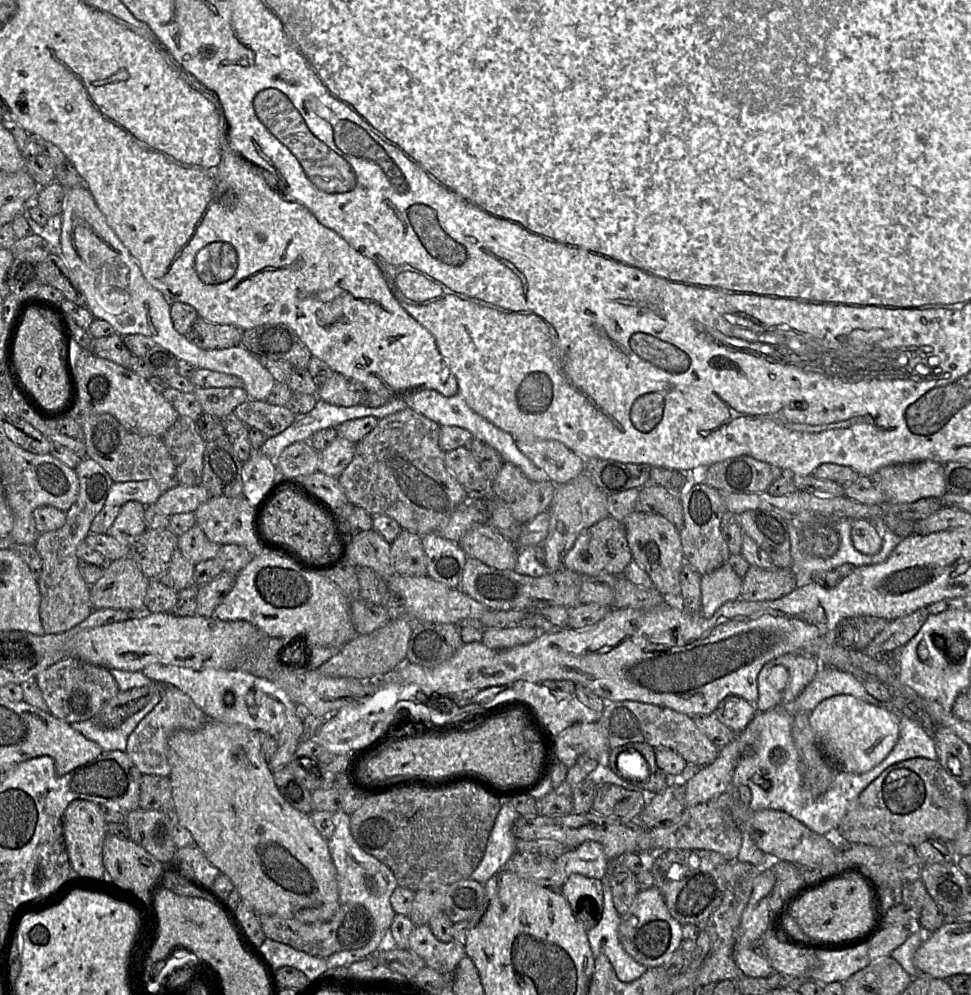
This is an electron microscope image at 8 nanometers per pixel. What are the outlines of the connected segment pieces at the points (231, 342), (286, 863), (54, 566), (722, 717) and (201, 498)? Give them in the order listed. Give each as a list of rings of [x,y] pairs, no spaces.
[[[197,317],[185,336],[201,349],[226,349],[240,345],[243,331],[236,326],[215,324]]]
[[[210,720],[204,727],[196,731],[179,730],[168,740],[168,762],[171,767],[169,775],[172,798],[175,804],[174,819],[189,830],[208,861],[220,873],[226,875],[238,891],[241,900],[250,905],[258,915],[273,915],[285,919],[294,919],[304,923],[324,922],[331,919],[340,907],[336,869],[328,848],[328,840],[322,837],[314,826],[310,814],[303,813],[292,807],[279,792],[261,747],[261,732],[241,725],[226,724]]]
[[[90,458],[81,459],[74,470],[79,482],[79,492],[77,500],[66,511],[65,524],[57,530],[39,533],[34,545],[43,562],[42,572],[36,580],[41,594],[40,620],[47,634],[66,632],[84,621],[93,611],[90,587],[80,574],[80,560],[76,550],[90,534],[91,523],[104,508],[114,482],[110,475]]]
[[[739,697],[722,700],[714,711],[720,722],[734,733],[742,732],[758,713],[756,706]]]
[[[178,485],[161,494],[155,505],[167,516],[179,513],[194,513],[199,506],[211,498],[202,486]]]

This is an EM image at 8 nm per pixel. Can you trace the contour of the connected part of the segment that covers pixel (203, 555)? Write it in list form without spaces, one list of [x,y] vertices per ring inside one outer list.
[[[195,525],[178,537],[177,549],[193,564],[216,558],[221,545],[212,542],[203,530]]]

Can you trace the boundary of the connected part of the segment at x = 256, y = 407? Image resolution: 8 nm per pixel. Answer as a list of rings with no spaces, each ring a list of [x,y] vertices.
[[[249,399],[234,409],[235,415],[248,428],[256,428],[268,437],[276,436],[295,420],[295,414],[286,406]]]

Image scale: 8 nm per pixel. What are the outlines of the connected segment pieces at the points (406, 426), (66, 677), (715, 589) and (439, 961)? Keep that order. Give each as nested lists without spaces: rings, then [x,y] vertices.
[[[410,408],[379,419],[377,426],[356,444],[350,464],[336,477],[349,503],[371,515],[385,515],[394,519],[402,529],[423,536],[438,533],[452,512],[467,497],[468,491],[460,484],[445,464],[445,453],[439,446],[441,426]]]
[[[67,657],[52,664],[39,672],[35,680],[49,712],[68,724],[93,719],[103,704],[120,692],[109,669],[74,657]]]
[[[725,563],[701,576],[701,614],[710,618],[725,603],[741,597],[742,578]]]
[[[427,924],[415,926],[409,937],[408,949],[419,955],[426,966],[450,978],[460,960],[467,956],[464,944],[454,940],[439,941]]]

